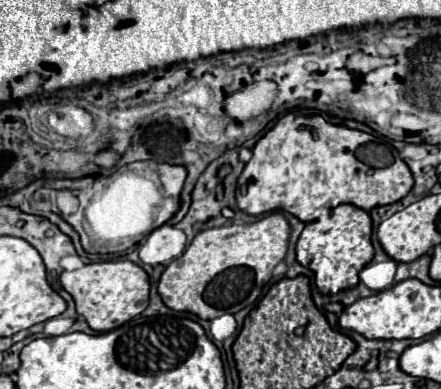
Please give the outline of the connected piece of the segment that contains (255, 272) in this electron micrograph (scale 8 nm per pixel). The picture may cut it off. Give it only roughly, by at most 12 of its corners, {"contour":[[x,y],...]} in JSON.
{"contour":[[271,213],[201,231],[159,279],[199,319],[255,305],[289,243]]}

